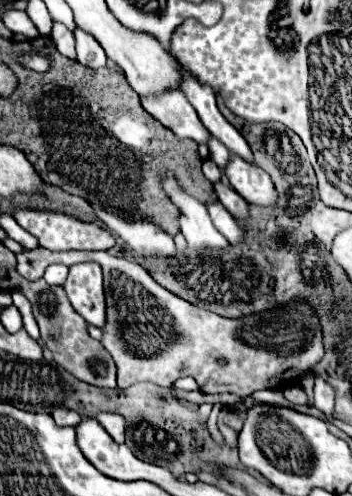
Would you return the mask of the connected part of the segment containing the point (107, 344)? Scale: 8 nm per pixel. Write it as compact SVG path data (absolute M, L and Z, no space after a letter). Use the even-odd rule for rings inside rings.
M36 248L16 254L16 258L18 272L26 280L42 278L50 264L72 266L98 262L102 266L108 304L102 346L118 366L118 388L128 388L138 382L170 388L178 378L192 376L206 394L232 392L246 398L260 388L278 388L282 382L270 382L270 378L288 370L296 370L296 374L310 372L324 354L318 318L304 302L230 320L200 306L196 308L192 302L184 302L184 298L160 286L140 264L110 256L108 252L50 252ZM218 358L226 358L228 364L216 364Z

